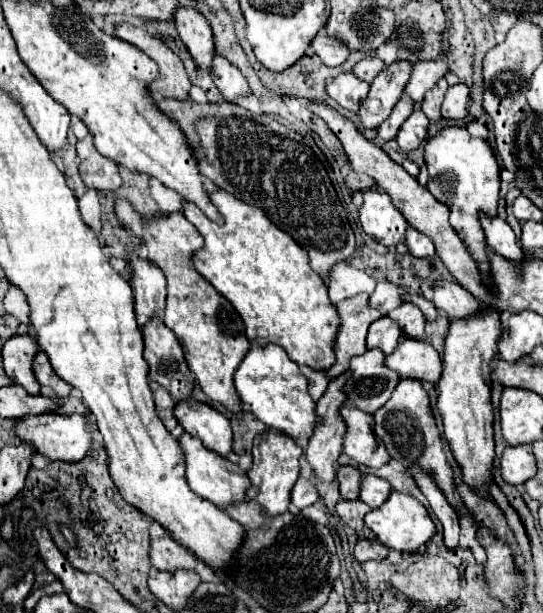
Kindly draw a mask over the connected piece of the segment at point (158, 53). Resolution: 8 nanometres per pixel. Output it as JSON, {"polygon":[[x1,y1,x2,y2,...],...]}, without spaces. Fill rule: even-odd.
{"polygon":[[127,22,115,26,115,36,137,46,151,60,157,62,159,76,149,84,149,92,163,94,163,96,175,98,175,100,187,100,189,98,191,82,187,78,183,62,159,38,155,38,149,32,145,32,143,28,137,28,137,26,127,24]]}

